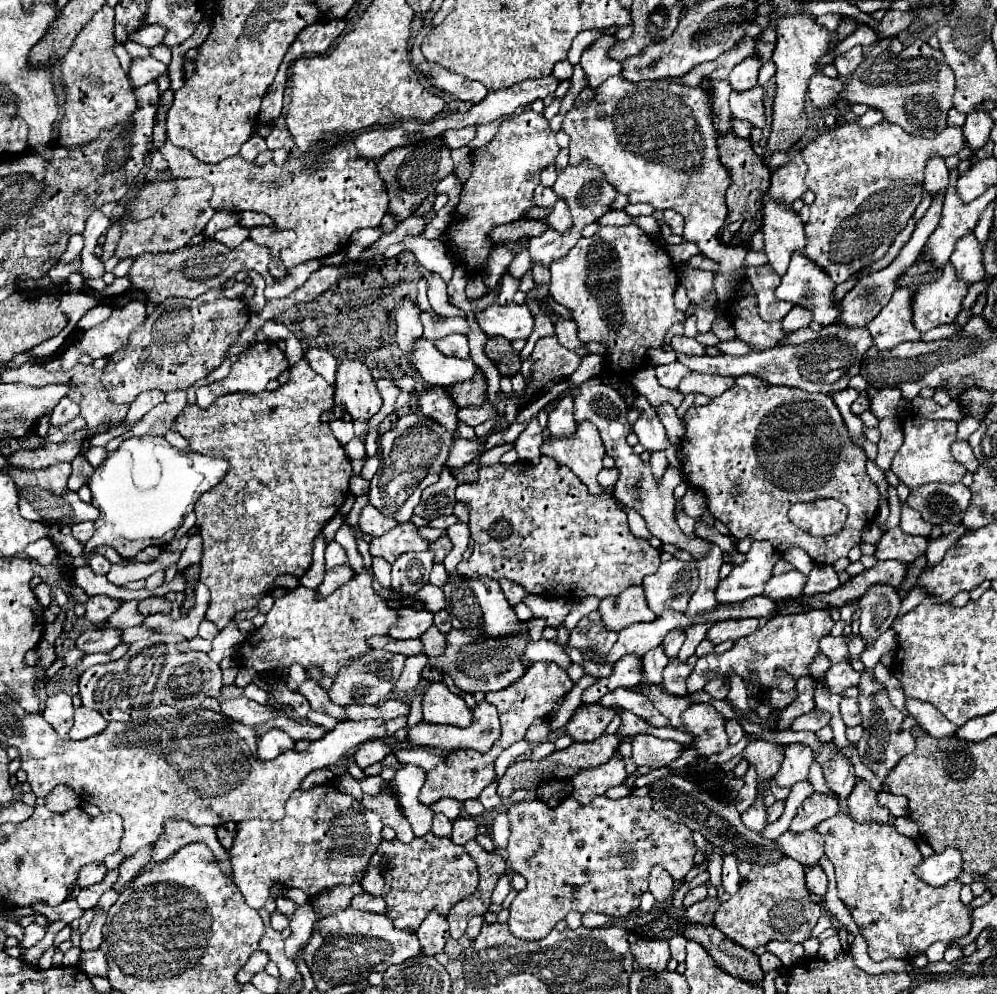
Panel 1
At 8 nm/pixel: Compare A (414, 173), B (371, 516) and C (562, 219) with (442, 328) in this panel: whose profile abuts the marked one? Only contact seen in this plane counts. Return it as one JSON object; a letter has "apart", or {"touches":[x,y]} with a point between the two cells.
{"A":"apart","B":"apart","C":"apart"}

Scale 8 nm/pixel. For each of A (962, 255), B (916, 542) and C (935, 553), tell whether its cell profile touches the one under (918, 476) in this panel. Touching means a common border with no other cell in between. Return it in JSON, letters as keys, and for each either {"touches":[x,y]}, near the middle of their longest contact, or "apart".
{"A":"apart","B":"apart","C":"apart"}

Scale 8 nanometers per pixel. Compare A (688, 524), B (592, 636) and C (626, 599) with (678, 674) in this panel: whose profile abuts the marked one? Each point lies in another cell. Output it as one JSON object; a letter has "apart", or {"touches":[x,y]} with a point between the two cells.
{"A":"apart","B":"apart","C":"apart"}

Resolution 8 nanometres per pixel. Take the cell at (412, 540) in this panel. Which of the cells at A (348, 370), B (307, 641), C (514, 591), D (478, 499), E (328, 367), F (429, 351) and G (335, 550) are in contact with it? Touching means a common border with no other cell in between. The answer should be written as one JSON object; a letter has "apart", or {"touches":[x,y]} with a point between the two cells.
{"A":"apart","B":{"touches":[369,551]},"C":"apart","D":"apart","E":"apart","F":"apart","G":"apart"}

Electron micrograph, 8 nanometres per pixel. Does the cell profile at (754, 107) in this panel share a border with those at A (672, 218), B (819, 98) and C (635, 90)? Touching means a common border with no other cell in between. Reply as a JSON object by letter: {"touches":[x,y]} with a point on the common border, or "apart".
{"A":"apart","B":"apart","C":{"touches":[729,105]}}

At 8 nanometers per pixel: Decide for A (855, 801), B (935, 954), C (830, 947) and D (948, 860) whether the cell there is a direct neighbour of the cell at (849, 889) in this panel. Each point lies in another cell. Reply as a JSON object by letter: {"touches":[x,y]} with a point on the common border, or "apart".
{"A":{"touches":[860,822]},"B":{"touches":[933,943]},"C":"apart","D":{"touches":[926,881]}}

